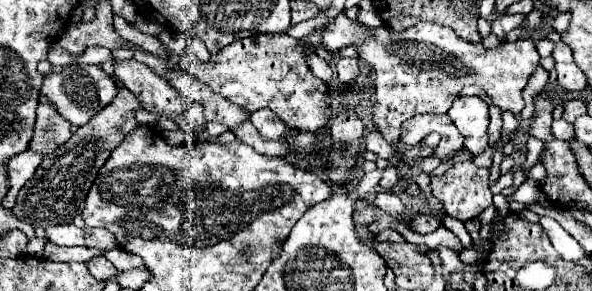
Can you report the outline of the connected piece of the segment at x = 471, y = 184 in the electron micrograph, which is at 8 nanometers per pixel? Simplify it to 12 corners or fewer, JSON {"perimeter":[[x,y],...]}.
{"perimeter":[[455,163],[433,195],[463,223],[487,209],[489,169]]}

